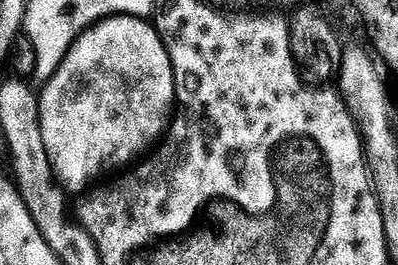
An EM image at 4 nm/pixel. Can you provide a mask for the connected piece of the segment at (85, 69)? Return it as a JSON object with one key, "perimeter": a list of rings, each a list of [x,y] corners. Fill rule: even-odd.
{"perimeter":[[[112,16],[109,20],[101,20],[99,24],[94,25],[93,28],[82,33],[78,37],[77,42],[68,50],[64,62],[60,62],[56,74],[52,74],[52,78],[45,81],[43,88],[46,89],[43,90],[42,94],[40,93],[41,123],[46,139],[47,153],[59,175],[61,177],[63,175],[65,180],[74,188],[84,187],[89,180],[95,179],[94,181],[97,181],[99,179],[97,176],[110,163],[127,163],[126,165],[129,165],[131,162],[137,161],[147,150],[153,149],[163,139],[164,133],[169,129],[171,119],[176,111],[176,101],[174,99],[174,67],[170,61],[168,50],[164,46],[161,36],[158,35],[157,27],[149,19],[139,18],[137,16]]]}

